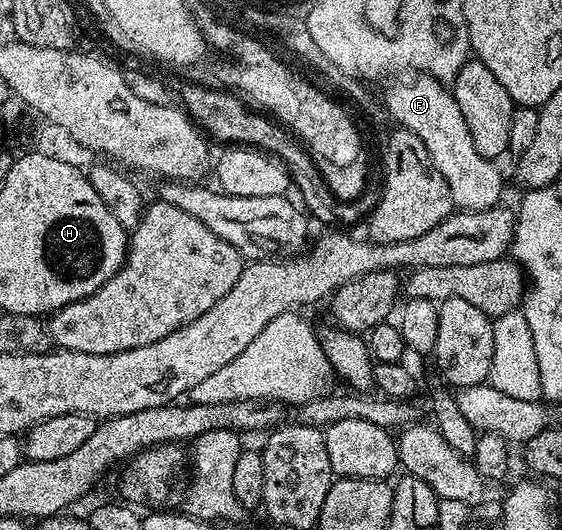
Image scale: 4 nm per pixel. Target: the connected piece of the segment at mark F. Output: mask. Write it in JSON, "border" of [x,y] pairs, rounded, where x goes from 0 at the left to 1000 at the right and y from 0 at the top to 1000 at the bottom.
{"border":[[[724,140],[689,174],[685,211],[708,240],[728,245],[756,268],[770,313],[785,321],[792,351],[799,351],[804,387],[827,400],[870,396],[890,383],[895,370],[895,332],[886,325],[883,304],[856,298],[827,223],[810,191],[808,172],[792,162],[790,153],[754,140]]]}

